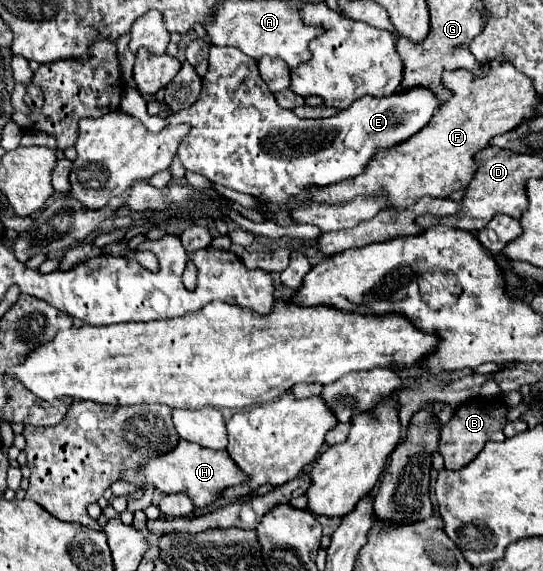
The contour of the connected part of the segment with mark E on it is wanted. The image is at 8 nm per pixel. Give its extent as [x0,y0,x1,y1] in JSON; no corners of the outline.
[120,46,438,232]

